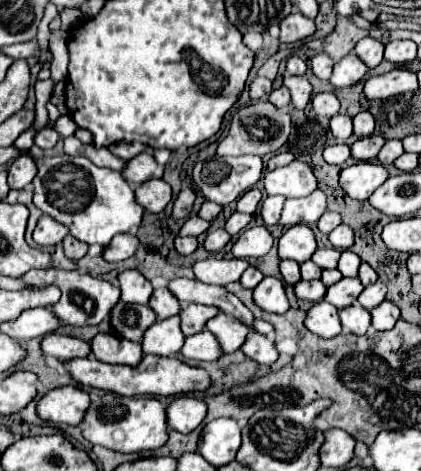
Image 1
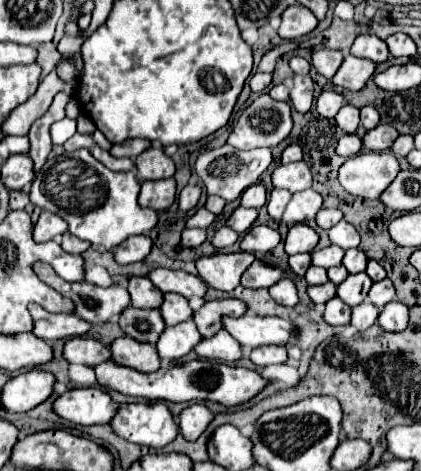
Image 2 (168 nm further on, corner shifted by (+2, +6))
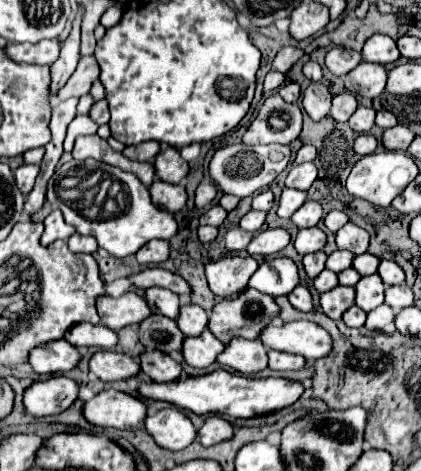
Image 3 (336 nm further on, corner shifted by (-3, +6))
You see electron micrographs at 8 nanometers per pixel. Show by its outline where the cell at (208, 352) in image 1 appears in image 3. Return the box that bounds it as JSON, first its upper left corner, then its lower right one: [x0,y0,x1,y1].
[218,338,268,376]

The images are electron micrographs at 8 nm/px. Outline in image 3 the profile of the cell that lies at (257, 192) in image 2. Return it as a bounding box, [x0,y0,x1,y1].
[252,190,274,212]

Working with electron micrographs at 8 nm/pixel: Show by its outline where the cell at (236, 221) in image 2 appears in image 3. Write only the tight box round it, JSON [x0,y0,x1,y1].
[240,210,266,232]

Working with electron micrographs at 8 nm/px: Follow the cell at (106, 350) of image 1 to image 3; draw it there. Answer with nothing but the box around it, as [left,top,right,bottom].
[140,352,182,382]

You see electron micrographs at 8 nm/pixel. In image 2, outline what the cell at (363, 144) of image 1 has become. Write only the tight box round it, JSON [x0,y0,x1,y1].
[363,124,399,152]

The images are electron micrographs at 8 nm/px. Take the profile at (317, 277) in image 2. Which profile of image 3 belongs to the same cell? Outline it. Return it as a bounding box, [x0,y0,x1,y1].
[314,270,338,294]

